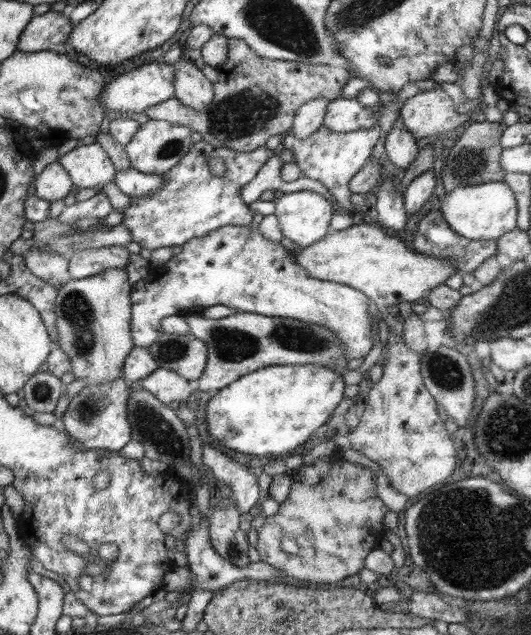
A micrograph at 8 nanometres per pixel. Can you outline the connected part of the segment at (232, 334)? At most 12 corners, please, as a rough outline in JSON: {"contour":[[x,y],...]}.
{"contour":[[188,315],[211,396],[270,365],[322,365],[346,385],[337,333],[293,317]]}

